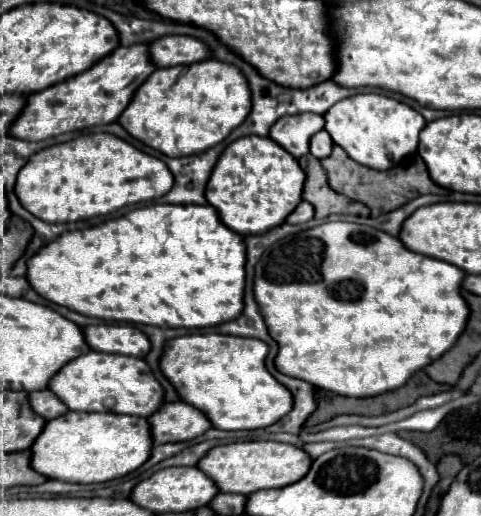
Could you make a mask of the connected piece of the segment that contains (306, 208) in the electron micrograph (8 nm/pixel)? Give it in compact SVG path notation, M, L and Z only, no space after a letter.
M301 202L291 212L291 216L287 216L287 224L303 224L303 222L309 222L311 218L313 218L313 206L309 202Z

